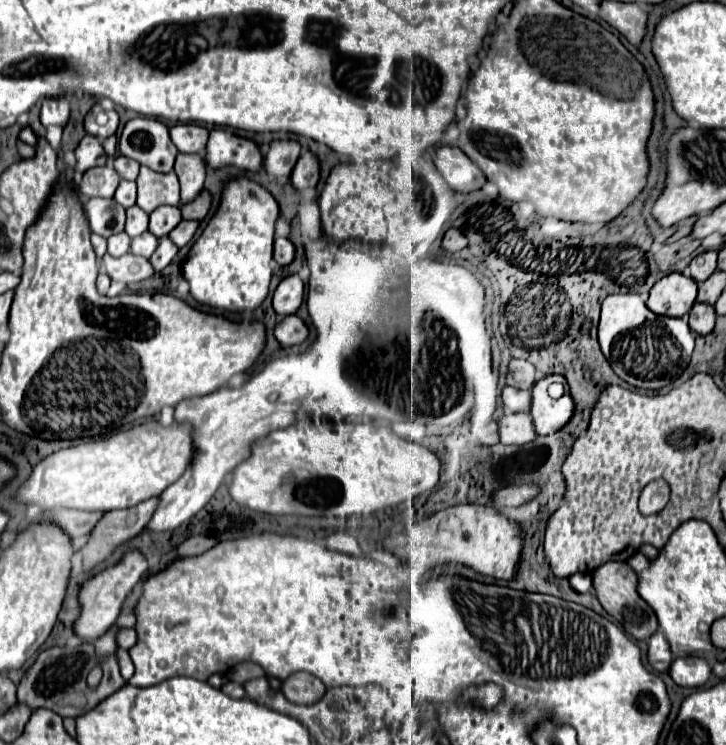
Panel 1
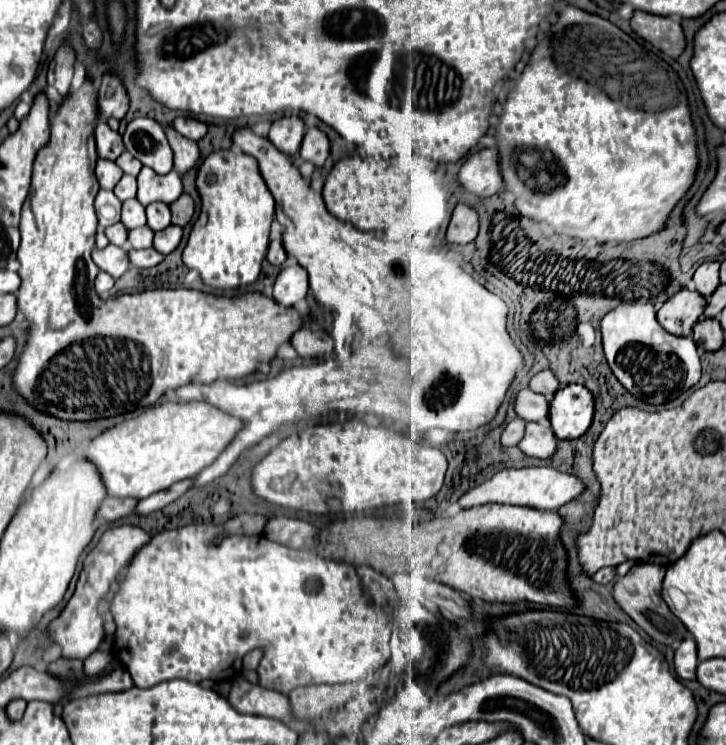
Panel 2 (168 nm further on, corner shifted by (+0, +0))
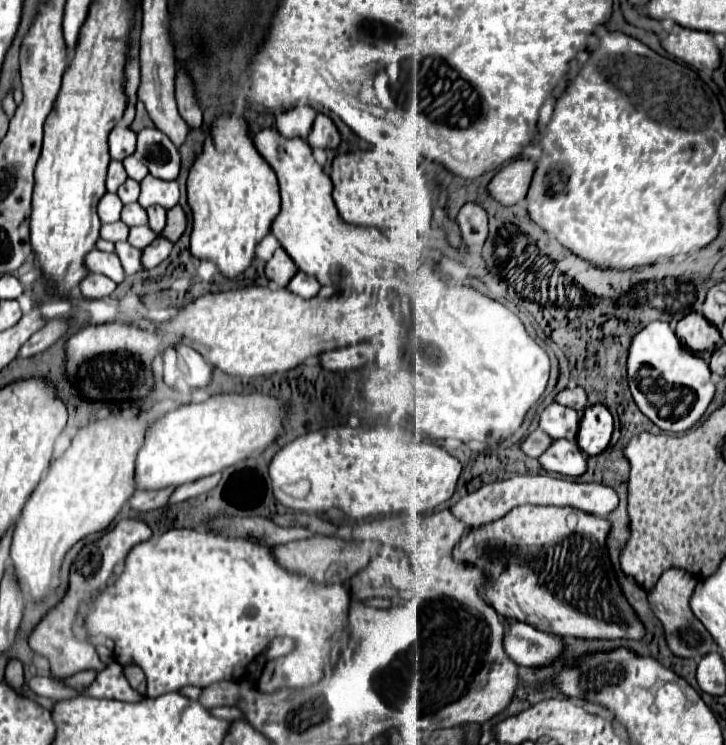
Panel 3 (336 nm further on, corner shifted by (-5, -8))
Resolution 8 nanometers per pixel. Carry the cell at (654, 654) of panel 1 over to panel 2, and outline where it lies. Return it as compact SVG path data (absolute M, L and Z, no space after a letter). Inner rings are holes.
M685 638L679 648L675 650L673 656L673 666L675 666L675 674L683 680L691 680L695 678L695 668L697 668L697 650L693 644L693 638Z

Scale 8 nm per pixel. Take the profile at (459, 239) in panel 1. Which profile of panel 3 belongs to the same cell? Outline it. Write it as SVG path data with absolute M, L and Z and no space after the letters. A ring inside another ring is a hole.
M468 202L460 208L458 216L458 226L462 230L462 236L468 246L482 246L486 236L488 236L488 216L484 208L476 202Z

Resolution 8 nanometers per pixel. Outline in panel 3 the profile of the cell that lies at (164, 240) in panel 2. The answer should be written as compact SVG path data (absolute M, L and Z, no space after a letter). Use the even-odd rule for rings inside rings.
M156 238L150 246L146 246L146 250L142 250L142 266L144 270L150 270L154 266L158 266L164 258L168 258L168 254L172 252L172 242L166 238Z

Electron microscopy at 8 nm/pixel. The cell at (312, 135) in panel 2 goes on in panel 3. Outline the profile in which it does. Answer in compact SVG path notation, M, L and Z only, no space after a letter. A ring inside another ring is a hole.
M318 114L314 120L314 126L308 134L308 144L312 148L316 148L316 146L336 148L338 142L340 142L340 134L338 134L338 128L334 126L334 122L330 120L330 116Z

